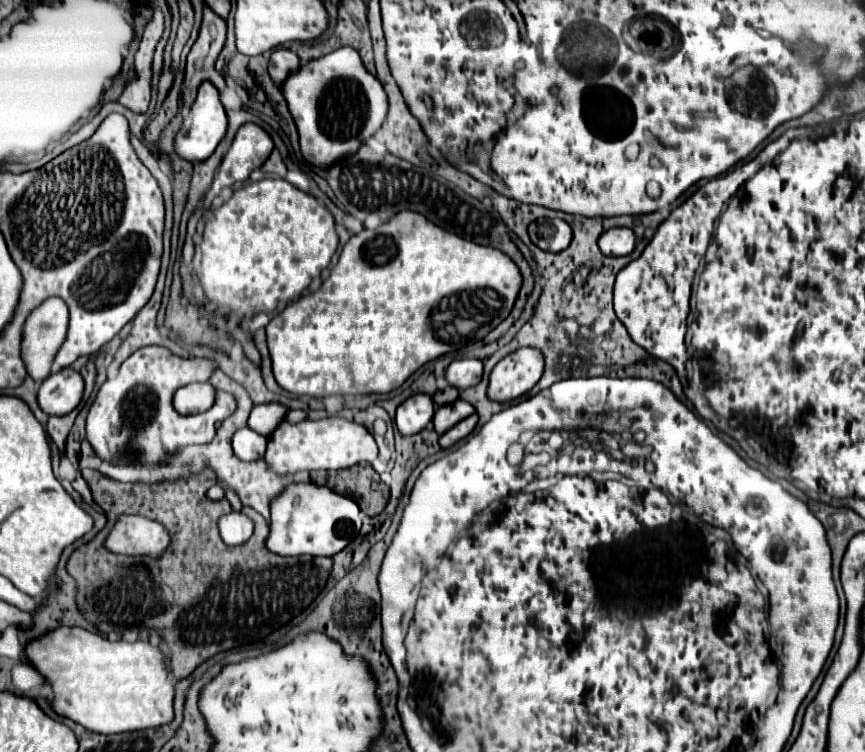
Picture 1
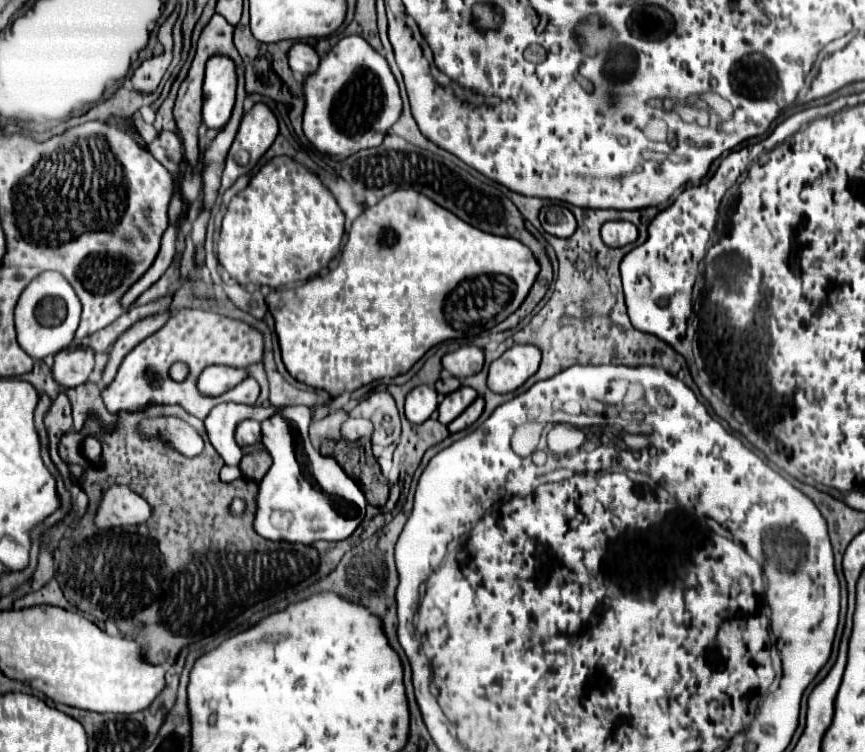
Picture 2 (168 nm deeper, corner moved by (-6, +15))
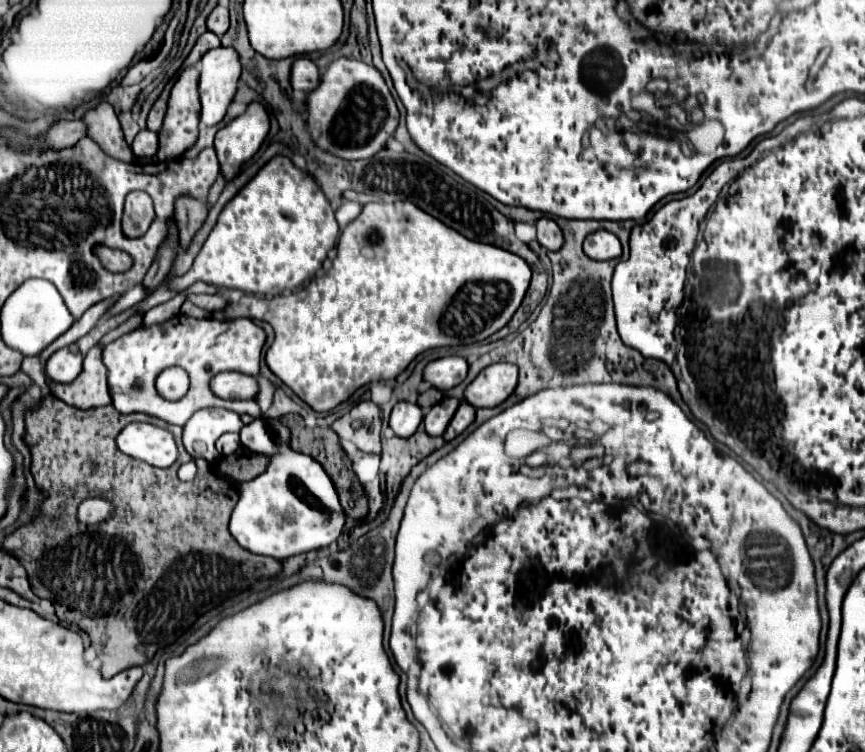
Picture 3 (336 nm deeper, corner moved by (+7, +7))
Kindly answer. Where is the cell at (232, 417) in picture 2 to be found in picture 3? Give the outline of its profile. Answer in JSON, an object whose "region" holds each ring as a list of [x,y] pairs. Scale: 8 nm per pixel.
{"region":[[[223,408],[197,410],[183,426],[183,446],[193,458],[205,458],[211,464],[221,459],[215,442],[225,432],[239,432],[243,428],[239,414]]]}

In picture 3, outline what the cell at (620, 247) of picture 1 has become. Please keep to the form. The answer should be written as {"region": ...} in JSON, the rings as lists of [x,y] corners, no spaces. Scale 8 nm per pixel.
{"region":[[[597,230],[585,238],[585,254],[591,260],[611,260],[621,256],[621,242],[615,234],[607,230]]]}

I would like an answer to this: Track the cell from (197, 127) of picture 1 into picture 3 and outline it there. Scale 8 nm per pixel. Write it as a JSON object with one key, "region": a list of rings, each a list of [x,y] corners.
{"region":[[[235,48],[209,50],[199,62],[199,96],[201,96],[201,122],[215,126],[223,120],[227,106],[231,104],[239,76],[241,62]]]}

